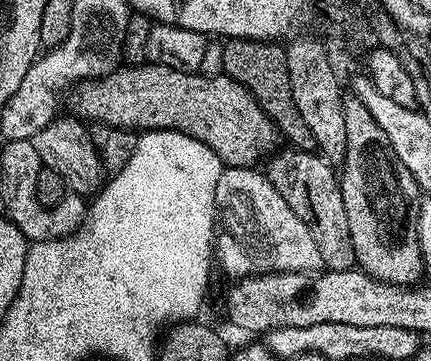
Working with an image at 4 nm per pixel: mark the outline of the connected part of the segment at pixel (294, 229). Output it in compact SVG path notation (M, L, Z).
M224 167L221 178L217 178L215 191L215 214L217 231L213 236L213 244L217 249L217 260L232 272L232 277L262 276L265 272L309 272L316 273L323 268L321 253L317 250L317 242L313 242L313 234L309 234L309 226L293 214L289 202L281 198L279 191L269 182L269 178L258 167L228 168Z

